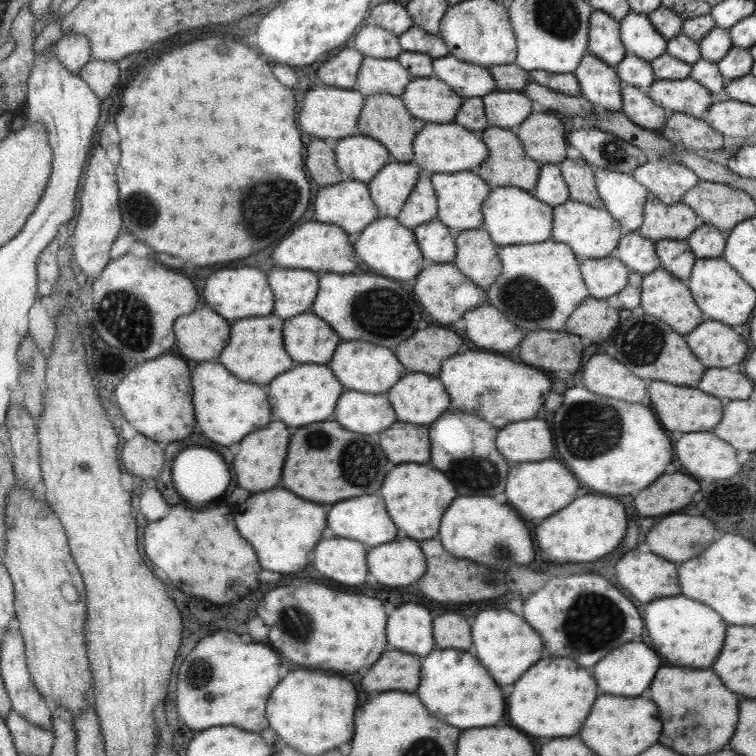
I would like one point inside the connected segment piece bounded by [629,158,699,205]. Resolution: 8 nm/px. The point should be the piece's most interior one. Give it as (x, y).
(668, 181)

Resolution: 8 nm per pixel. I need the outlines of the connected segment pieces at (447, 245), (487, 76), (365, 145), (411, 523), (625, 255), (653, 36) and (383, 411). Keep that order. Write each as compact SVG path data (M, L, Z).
M435 219L412 229L421 254L435 263L453 263L456 254L455 240L448 228Z
M453 55L432 59L433 76L449 86L460 98L482 97L496 90L495 80L488 71L469 62L462 62Z
M355 134L340 138L334 157L344 178L368 183L391 160L388 150L377 140Z
M403 462L397 464L383 480L381 498L385 500L385 508L389 518L397 526L397 536L407 536L415 541L429 540L436 536L445 506L457 496L453 484L441 474L439 470L431 468L429 464L415 464Z
M636 230L622 235L612 255L616 256L629 272L645 275L660 268L654 241L643 238Z
M629 11L619 22L620 40L626 53L643 60L654 60L665 53L666 40L658 33L648 15Z
M344 390L335 406L333 420L345 430L373 434L389 428L396 420L385 394Z

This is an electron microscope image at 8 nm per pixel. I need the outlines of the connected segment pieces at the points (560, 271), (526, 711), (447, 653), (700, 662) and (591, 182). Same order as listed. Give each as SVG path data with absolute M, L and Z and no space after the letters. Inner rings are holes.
M547 239L535 244L515 244L500 247L497 252L501 261L501 274L487 288L489 304L505 314L509 322L521 330L565 330L569 314L589 293L580 273L580 259L573 254L571 247L562 242Z
M543 658L513 684L513 692L507 696L507 716L515 728L533 736L573 736L587 718L595 696L593 676L577 662L569 658Z
M433 650L431 654L421 657L417 694L431 716L461 730L493 726L505 712L503 694L493 678L475 660L475 656L459 650Z
M685 596L657 598L649 602L643 612L643 624L653 642L653 650L673 666L709 668L725 638L725 622L713 610L709 610L709 606L693 602Z
M565 157L558 165L571 200L588 204L597 209L604 208L603 201L597 194L594 174L581 157L578 159Z

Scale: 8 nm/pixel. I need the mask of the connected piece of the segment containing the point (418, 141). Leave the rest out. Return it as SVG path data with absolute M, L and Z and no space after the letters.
M425 123L412 142L413 162L427 174L475 171L488 155L479 133L453 123Z

